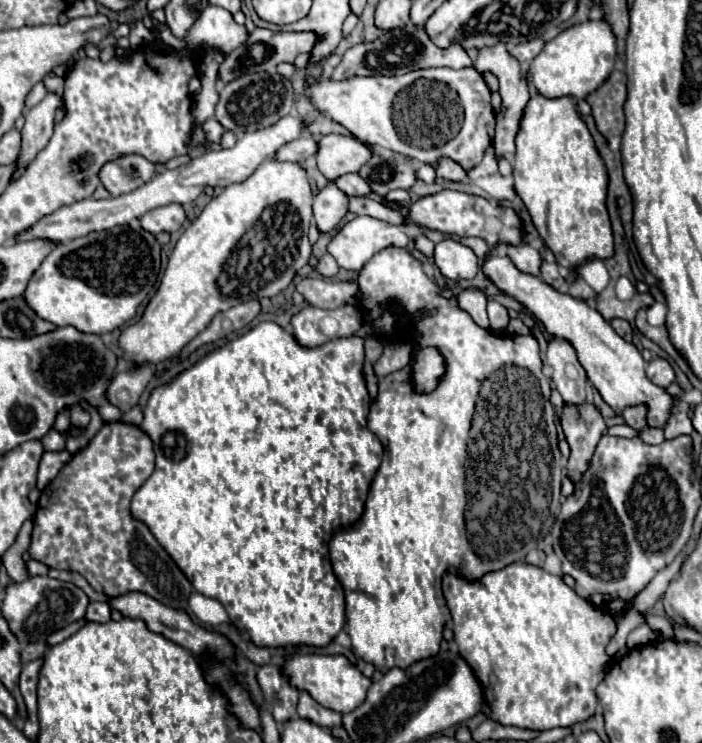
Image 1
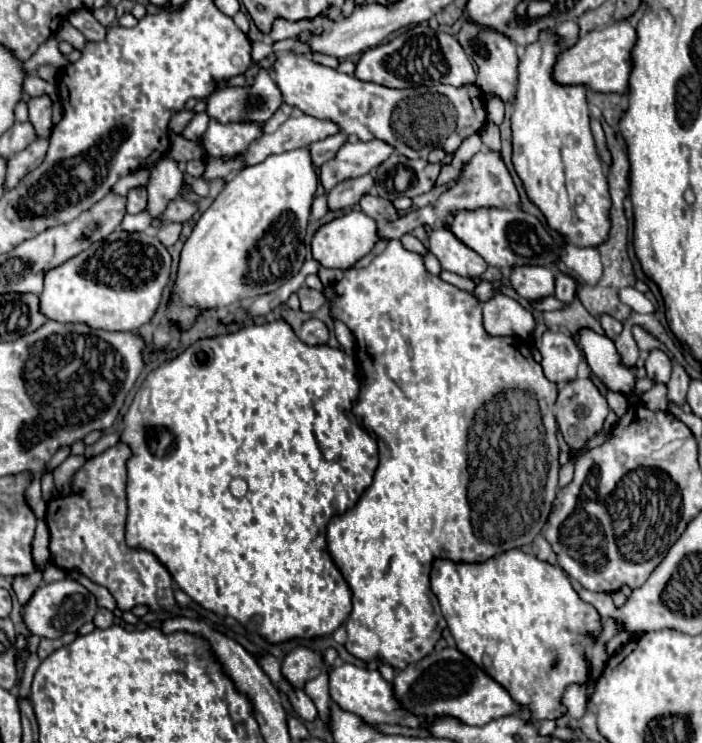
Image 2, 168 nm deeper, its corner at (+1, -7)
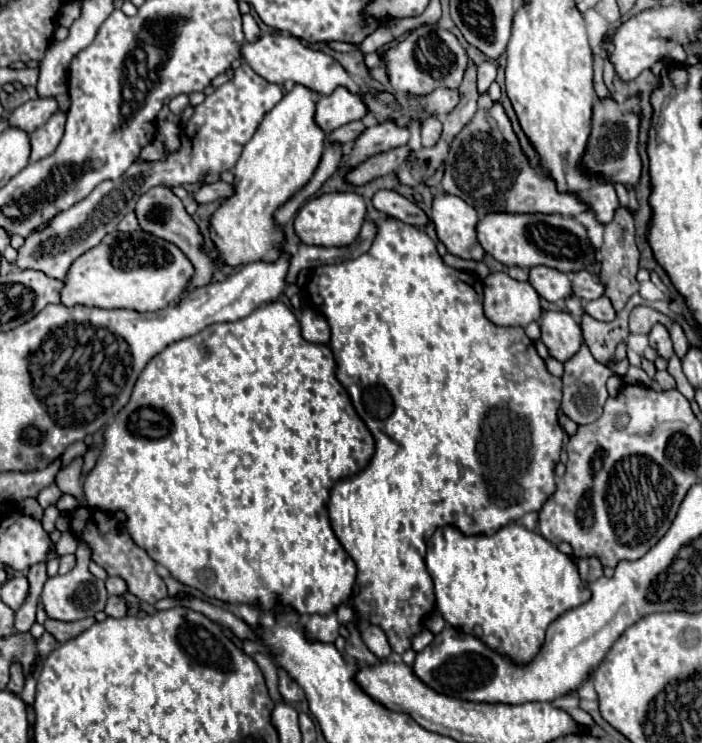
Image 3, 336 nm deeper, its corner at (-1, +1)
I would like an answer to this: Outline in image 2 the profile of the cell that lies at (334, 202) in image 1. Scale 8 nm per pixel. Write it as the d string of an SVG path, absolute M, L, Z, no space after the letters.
M369 173L357 179L347 179L347 181L337 183L327 193L329 209L345 209L345 207L357 205L359 199L371 191L371 187L373 187L373 177Z

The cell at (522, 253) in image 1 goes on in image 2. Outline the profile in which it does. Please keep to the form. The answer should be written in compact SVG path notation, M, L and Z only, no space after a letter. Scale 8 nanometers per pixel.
M523 265L515 267L509 273L511 287L513 291L523 297L525 301L539 301L543 297L553 295L555 287L555 275L547 267L533 267L533 265Z

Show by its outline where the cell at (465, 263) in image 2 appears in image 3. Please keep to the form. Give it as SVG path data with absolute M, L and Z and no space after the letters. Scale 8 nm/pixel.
M441 193L433 199L431 221L435 225L439 241L447 247L451 255L483 261L485 251L475 235L477 211L471 205L455 195Z

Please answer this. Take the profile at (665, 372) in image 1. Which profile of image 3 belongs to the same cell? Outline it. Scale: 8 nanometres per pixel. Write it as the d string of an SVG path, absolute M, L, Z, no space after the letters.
M655 325L649 333L649 343L651 347L657 351L659 357L663 359L671 359L673 355L673 345L671 345L671 337L667 333L667 329L663 325Z

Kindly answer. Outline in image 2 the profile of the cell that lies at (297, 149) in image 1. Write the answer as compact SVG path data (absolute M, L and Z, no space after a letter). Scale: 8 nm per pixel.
M337 133L337 135L331 135L323 141L317 141L317 143L311 143L309 145L309 151L311 151L311 157L313 157L313 163L315 167L321 167L325 161L333 159L335 153L341 149L341 145L347 141L347 135L345 133Z

